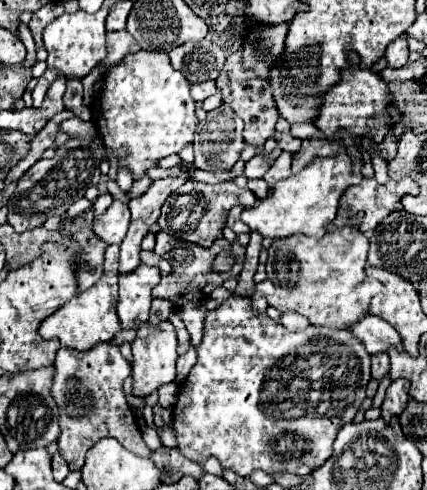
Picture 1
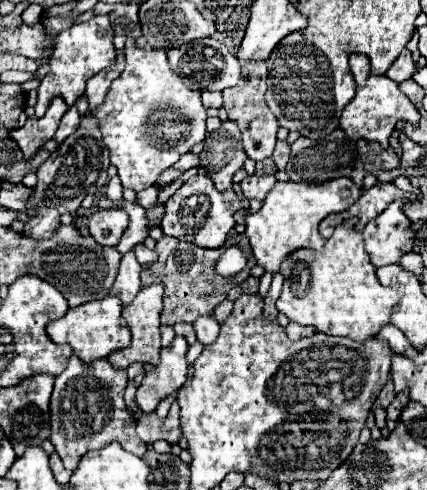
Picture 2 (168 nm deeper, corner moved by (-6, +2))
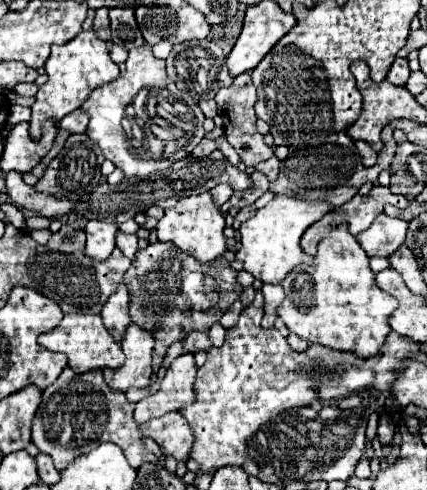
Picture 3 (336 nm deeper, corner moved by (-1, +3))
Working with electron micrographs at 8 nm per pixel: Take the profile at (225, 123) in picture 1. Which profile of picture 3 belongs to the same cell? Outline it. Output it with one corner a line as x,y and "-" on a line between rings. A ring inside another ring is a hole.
217,185
211,189
211,195
213,195
213,201
217,207
221,207
231,197
231,193
233,193
233,189
229,185

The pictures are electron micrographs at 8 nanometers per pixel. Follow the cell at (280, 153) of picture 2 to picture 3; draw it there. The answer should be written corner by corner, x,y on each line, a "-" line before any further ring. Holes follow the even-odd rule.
273,155
271,159
267,159
267,161
259,163
259,165
257,165
257,169
259,169
259,171
263,171
263,173
269,177
269,181
273,181
273,179
277,177
277,173
279,173
279,163
281,163
281,161

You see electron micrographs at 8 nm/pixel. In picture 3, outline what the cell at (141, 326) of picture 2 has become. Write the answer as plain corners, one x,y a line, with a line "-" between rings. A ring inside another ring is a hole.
131,321
123,335
121,347
125,353
125,363
119,369
103,369
107,385
119,391
127,391
129,387
149,387
149,377
153,373
153,333

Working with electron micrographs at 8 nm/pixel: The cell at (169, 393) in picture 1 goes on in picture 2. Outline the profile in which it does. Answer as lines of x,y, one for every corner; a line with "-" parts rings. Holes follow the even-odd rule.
176,402
172,404
172,408
164,420
160,420
155,412
142,414
138,418
136,432
146,444
152,444
156,440
166,440
168,444
178,444
180,436
182,436
182,430
178,424
178,404

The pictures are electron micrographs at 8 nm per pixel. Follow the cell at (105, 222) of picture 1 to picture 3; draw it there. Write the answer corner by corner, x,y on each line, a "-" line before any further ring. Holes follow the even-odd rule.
93,219
87,223
87,247
85,253
97,261
103,261
111,255
115,249
115,235
117,235
117,223
105,223
99,219

